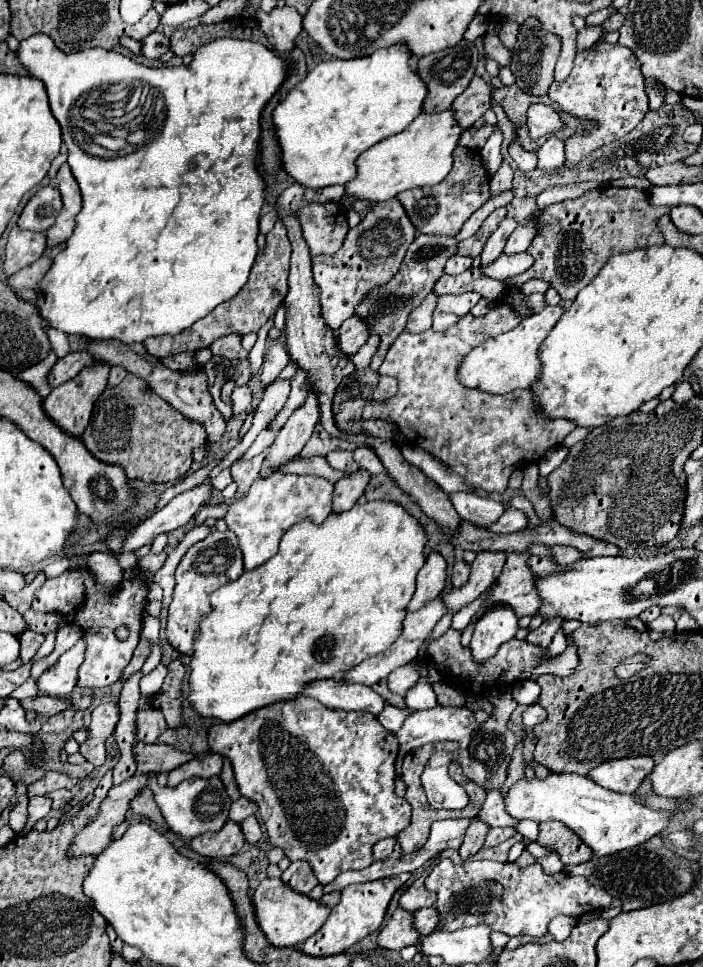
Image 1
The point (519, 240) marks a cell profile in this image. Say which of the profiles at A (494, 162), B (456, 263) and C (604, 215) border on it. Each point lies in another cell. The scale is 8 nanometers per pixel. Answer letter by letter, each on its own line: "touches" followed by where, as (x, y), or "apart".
A: apart
B: apart
C: touches (534, 235)

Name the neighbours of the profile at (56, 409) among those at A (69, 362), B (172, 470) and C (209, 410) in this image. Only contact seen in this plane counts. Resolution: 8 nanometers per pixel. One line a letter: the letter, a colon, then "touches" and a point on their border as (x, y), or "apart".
A: touches (76, 375)
B: touches (92, 411)
C: touches (104, 363)

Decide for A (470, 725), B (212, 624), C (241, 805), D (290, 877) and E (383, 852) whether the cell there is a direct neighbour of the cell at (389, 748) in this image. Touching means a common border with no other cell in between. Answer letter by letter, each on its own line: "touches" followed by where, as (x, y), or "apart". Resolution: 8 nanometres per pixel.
A: touches (397, 743)
B: touches (261, 707)
C: touches (252, 800)
D: touches (309, 867)
E: touches (377, 842)

